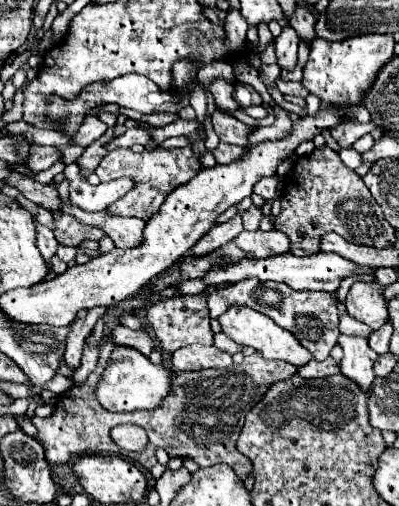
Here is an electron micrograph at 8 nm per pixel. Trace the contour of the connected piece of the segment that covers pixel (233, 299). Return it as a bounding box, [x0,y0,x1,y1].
[209,278,339,358]

